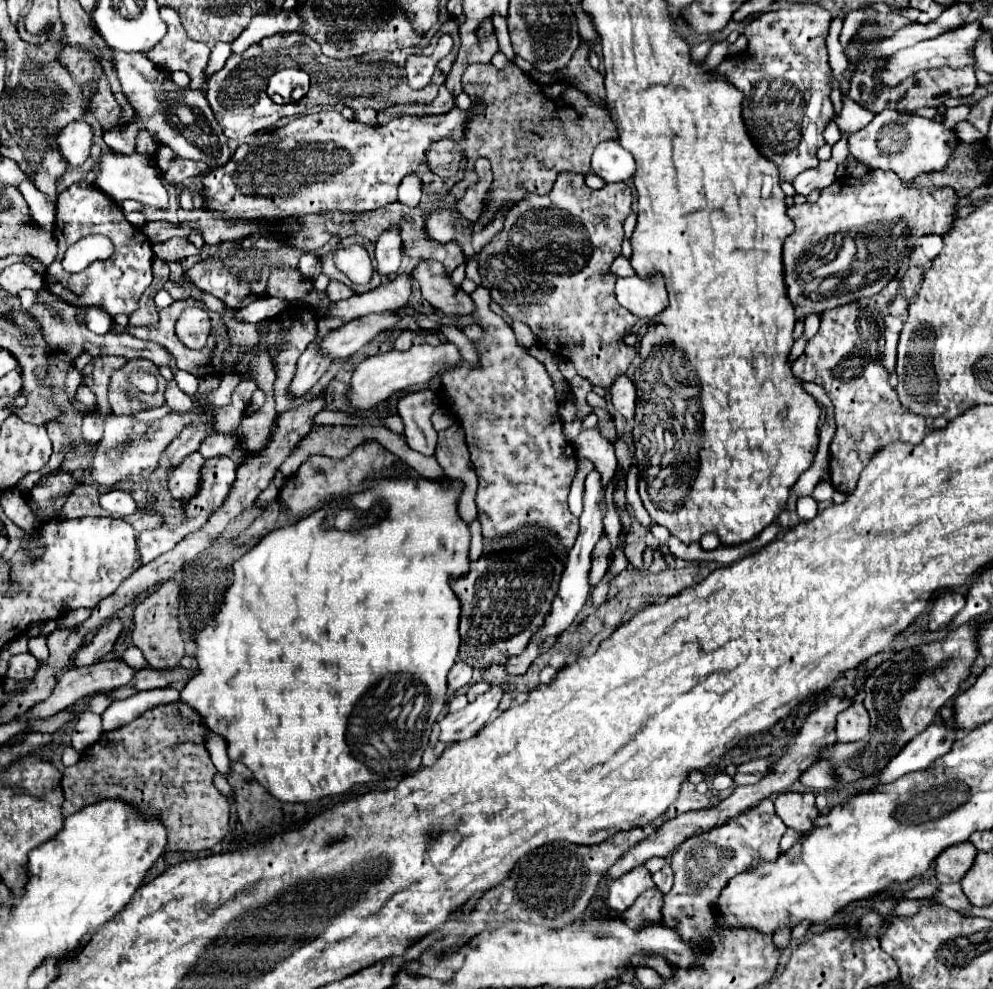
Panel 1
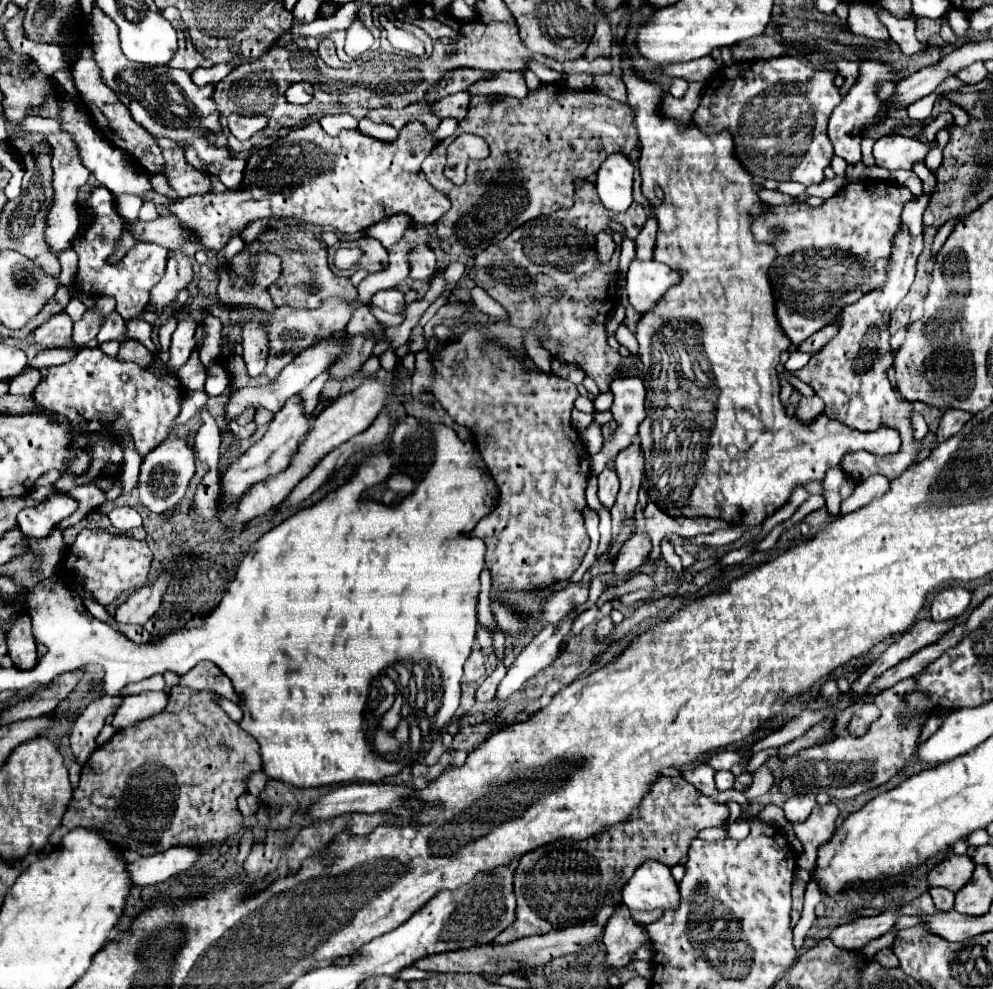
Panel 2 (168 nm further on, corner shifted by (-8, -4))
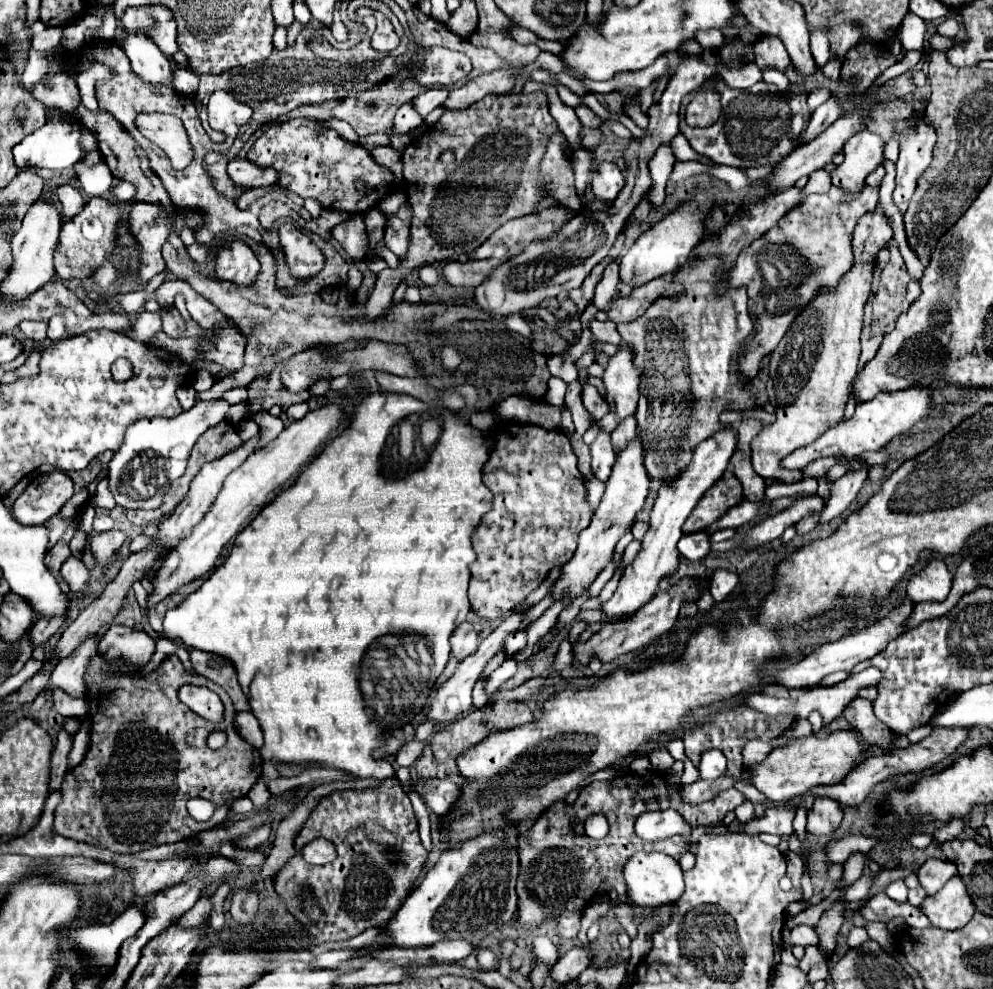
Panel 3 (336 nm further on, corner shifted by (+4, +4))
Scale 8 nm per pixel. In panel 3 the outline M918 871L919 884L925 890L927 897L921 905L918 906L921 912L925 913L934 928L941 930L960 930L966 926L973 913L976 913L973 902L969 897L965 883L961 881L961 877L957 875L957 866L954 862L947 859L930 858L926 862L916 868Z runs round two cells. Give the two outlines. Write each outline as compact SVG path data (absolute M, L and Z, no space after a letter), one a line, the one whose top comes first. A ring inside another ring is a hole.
M930 858L916 868L919 884L925 890L927 897L937 894L953 876L957 875L957 866L947 859Z
M959 875L953 876L937 894L926 897L918 907L929 918L931 925L941 930L963 929L970 922L973 913L976 913Z

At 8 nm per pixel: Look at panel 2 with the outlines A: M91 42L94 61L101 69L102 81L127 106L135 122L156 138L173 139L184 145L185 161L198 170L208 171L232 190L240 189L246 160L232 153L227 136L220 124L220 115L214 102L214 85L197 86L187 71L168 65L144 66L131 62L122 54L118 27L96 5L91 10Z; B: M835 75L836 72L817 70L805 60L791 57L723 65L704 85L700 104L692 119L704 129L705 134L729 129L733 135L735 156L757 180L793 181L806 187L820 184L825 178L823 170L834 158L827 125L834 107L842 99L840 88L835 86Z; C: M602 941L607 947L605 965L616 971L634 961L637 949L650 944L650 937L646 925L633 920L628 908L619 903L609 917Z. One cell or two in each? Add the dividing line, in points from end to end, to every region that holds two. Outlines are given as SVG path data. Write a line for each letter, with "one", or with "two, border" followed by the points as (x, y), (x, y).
A: one
B: one
C: one

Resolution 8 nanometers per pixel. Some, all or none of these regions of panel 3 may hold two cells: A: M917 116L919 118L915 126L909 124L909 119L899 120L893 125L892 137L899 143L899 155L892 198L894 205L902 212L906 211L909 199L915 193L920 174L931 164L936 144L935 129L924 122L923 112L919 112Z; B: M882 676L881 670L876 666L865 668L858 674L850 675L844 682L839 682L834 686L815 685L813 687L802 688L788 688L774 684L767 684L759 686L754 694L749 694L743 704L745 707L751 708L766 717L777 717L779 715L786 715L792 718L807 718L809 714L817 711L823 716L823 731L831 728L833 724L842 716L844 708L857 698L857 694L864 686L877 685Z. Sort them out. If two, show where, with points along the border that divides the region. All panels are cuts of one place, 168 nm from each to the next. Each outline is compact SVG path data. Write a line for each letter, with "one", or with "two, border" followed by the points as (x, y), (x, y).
A: one
B: one

